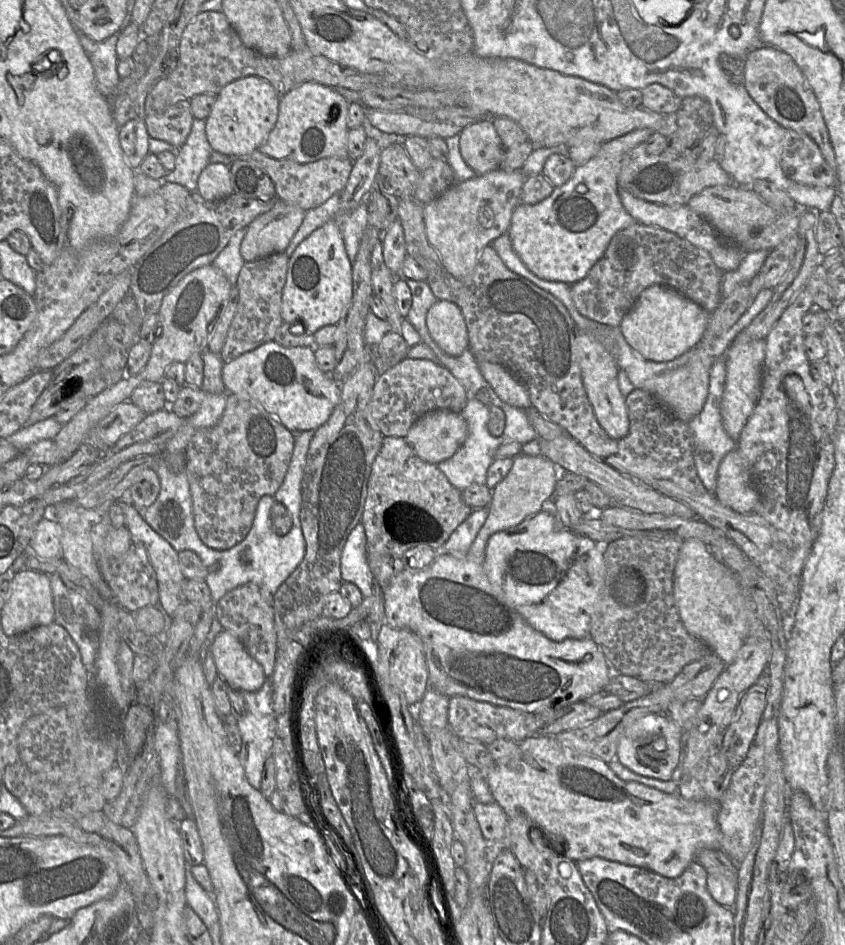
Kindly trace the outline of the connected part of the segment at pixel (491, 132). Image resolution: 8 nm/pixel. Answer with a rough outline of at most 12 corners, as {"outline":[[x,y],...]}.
{"outline":[[493,119],[459,133],[463,160],[477,175],[504,158]]}

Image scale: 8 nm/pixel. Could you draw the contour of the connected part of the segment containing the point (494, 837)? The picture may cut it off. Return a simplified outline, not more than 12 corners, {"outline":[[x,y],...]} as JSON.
{"outline":[[474,801],[487,841],[506,839],[508,817],[496,801]]}

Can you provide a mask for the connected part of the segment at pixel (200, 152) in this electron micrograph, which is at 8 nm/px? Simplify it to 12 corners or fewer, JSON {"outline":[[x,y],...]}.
{"outline":[[194,119],[176,152],[174,170],[159,180],[196,192],[212,152],[205,120]]}

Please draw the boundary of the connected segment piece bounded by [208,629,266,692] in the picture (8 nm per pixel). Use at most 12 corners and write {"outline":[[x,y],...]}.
{"outline":[[223,629],[208,646],[226,684],[249,692],[262,666]]}

